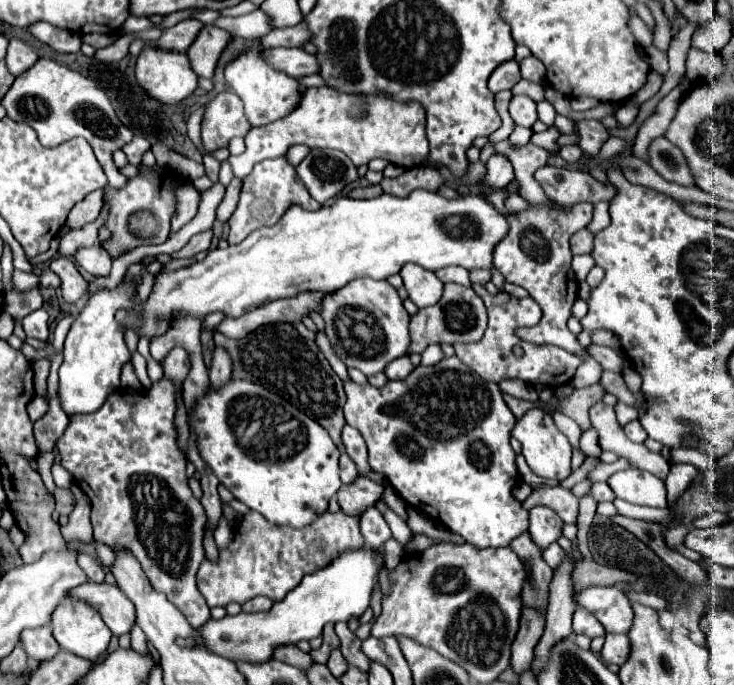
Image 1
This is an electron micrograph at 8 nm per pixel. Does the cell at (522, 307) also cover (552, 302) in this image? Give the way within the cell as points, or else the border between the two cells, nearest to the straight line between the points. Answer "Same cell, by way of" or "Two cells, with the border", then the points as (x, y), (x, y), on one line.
Two cells, with the border (529, 296), (542, 307), (542, 318), (536, 326), (522, 327), (519, 330), (518, 337), (536, 345), (555, 345), (571, 354)

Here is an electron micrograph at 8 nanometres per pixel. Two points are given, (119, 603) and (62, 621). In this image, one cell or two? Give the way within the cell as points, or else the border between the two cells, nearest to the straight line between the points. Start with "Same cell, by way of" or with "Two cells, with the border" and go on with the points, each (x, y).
Two cells, with the border (66, 597), (86, 602), (89, 606), (92, 606), (101, 615), (103, 622), (109, 627), (112, 635)

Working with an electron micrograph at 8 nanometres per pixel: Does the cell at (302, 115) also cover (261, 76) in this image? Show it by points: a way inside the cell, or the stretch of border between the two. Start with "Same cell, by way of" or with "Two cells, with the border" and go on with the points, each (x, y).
Two cells, with the border (252, 127), (267, 125), (291, 114), (301, 103), (303, 91)

